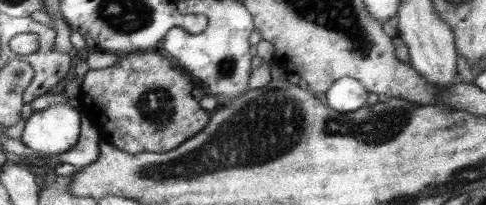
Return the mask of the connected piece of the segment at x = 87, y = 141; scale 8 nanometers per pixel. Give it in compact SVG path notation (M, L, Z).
M82 115L81 134L76 145L69 151L59 153L57 158L61 164L71 164L77 169L89 166L99 156L99 141L105 137L85 115Z

